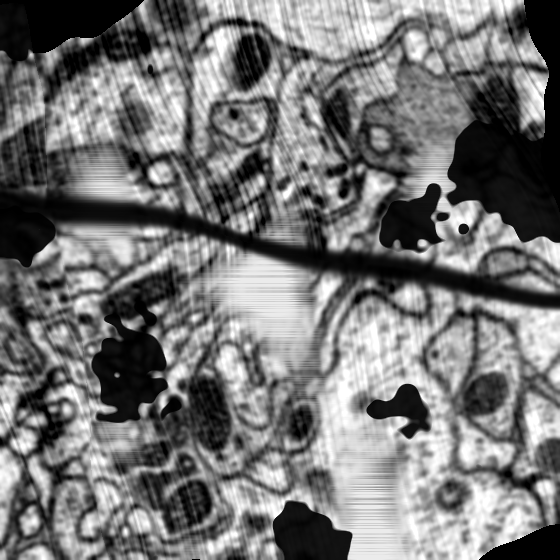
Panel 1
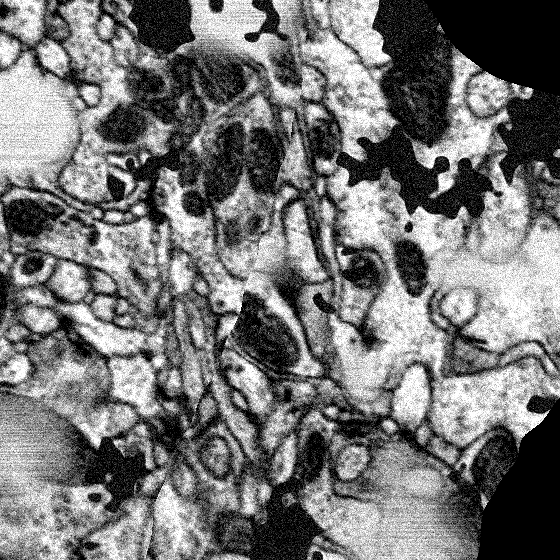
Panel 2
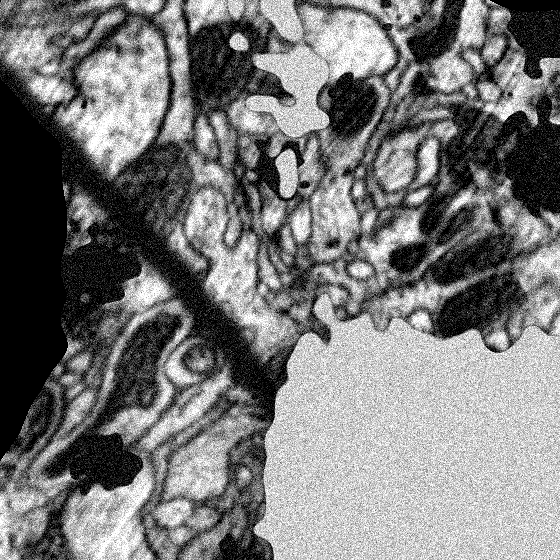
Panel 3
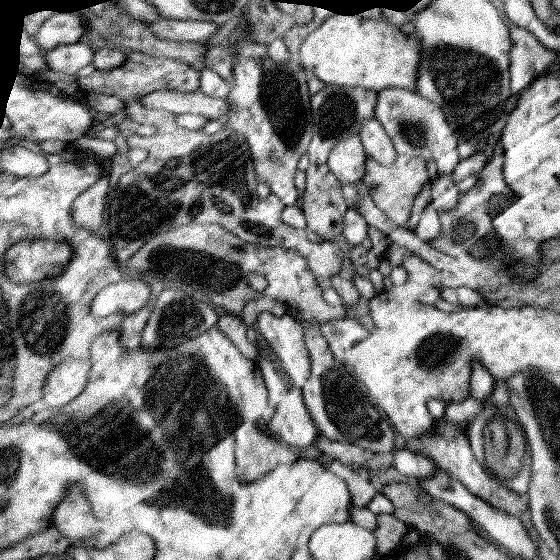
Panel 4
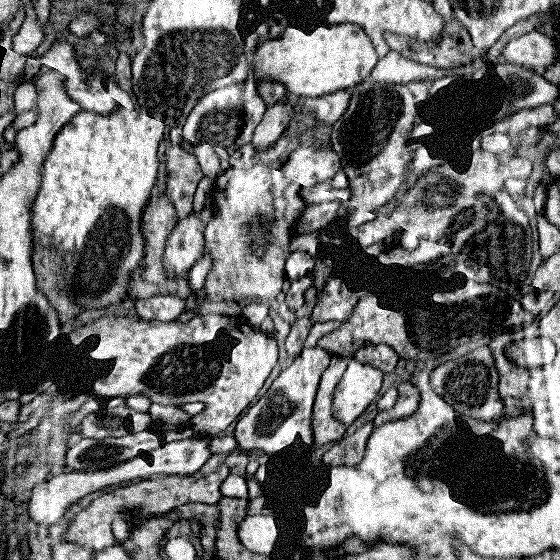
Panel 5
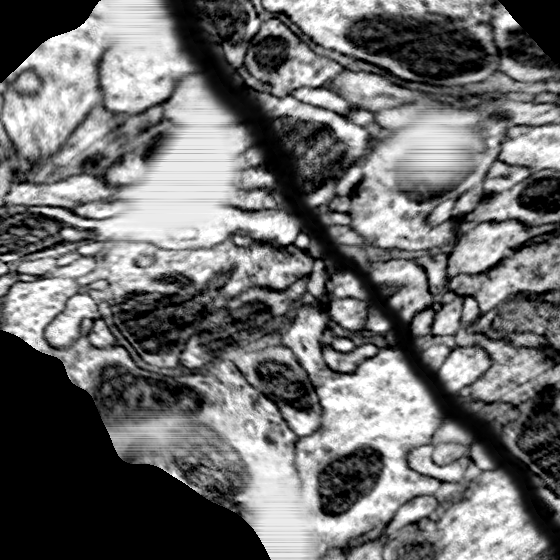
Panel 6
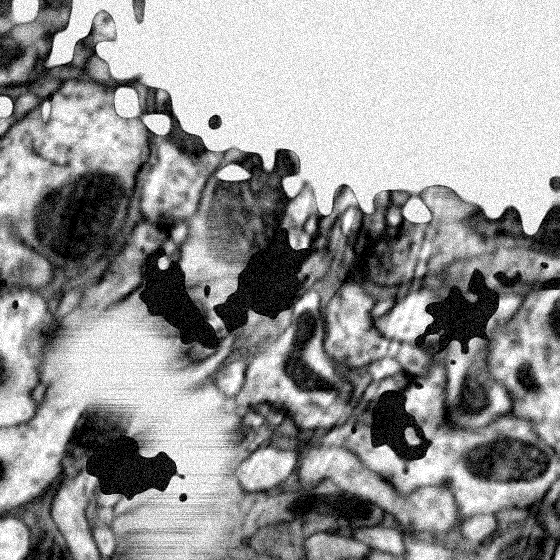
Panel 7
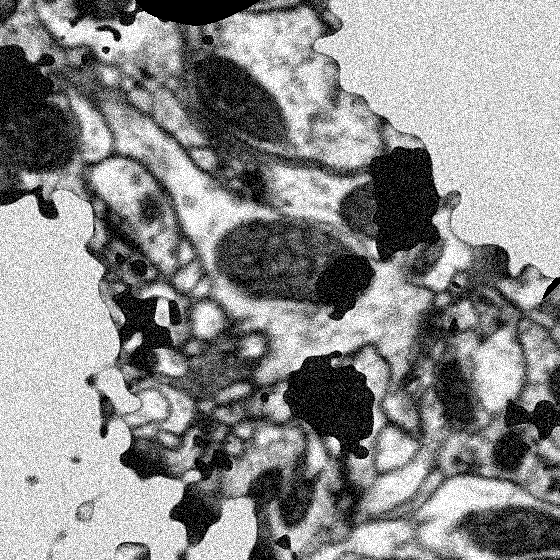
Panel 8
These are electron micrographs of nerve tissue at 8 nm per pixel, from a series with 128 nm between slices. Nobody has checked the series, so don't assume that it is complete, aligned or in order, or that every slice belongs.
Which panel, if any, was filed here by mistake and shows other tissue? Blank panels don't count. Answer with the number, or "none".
none

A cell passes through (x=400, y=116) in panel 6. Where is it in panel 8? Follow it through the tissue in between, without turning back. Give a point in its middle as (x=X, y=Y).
(x=206, y=160)

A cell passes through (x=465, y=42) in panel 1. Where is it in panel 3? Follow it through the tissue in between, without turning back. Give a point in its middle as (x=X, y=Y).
(x=203, y=551)

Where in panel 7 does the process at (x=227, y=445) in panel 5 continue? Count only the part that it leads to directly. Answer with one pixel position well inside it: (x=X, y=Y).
(x=231, y=379)

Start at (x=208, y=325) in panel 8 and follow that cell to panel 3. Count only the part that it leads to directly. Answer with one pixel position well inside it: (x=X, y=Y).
(x=301, y=226)

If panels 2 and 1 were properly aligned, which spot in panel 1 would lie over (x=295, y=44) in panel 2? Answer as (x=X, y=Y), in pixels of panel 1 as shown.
(x=255, y=556)

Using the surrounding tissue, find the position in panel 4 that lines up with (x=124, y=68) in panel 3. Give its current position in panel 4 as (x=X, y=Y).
(x=559, y=102)

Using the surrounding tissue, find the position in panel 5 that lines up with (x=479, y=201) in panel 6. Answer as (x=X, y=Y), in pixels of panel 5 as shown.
(x=168, y=425)

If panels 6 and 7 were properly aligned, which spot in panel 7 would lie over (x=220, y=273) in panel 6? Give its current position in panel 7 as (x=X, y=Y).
(x=450, y=213)

